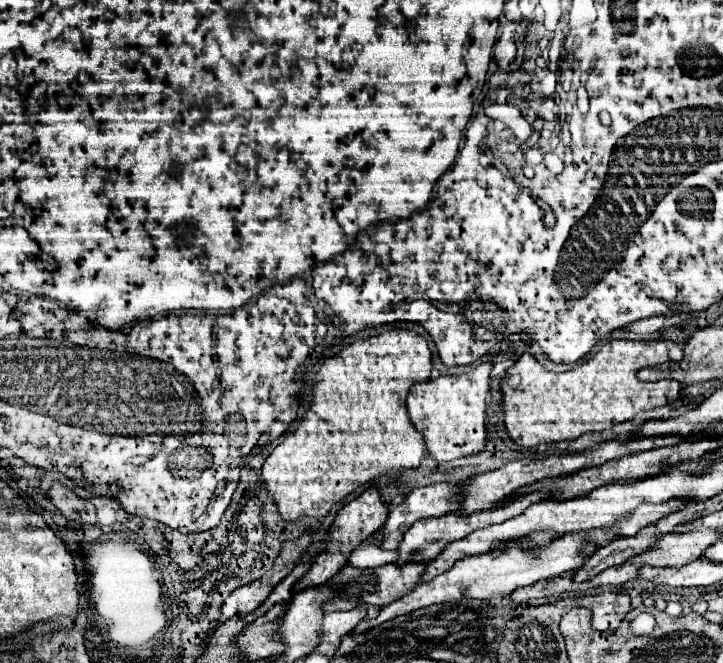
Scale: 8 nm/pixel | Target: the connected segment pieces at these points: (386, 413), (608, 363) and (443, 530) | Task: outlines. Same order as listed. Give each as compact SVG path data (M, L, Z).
M391 328L379 336L357 340L339 354L327 358L315 374L313 400L305 418L299 420L299 426L289 432L281 444L277 444L261 468L261 478L271 498L277 502L281 518L297 520L299 516L315 516L321 520L335 502L343 500L357 486L375 480L379 474L391 474L395 478L405 468L417 468L425 452L425 442L407 414L405 400L411 384L425 382L429 376L429 344L411 328Z
M611 340L609 346L569 372L551 372L533 354L523 354L501 384L507 432L519 446L535 448L541 442L575 440L585 432L601 432L635 418L641 410L675 402L681 390L679 382L639 382L637 370L679 358L683 358L683 344L673 340Z
M485 510L485 512L473 512L473 514L445 514L441 518L425 518L425 520L417 520L405 534L403 534L403 540L399 542L399 548L397 548L397 560L395 564L397 566L403 566L403 564L409 564L413 562L413 558L419 558L419 562L429 562L431 558L435 558L449 542L453 540L461 540L465 538L467 534L471 534L473 530L477 528L485 528L485 526L491 526L491 524L497 524L499 522L499 516L497 516L497 510Z

